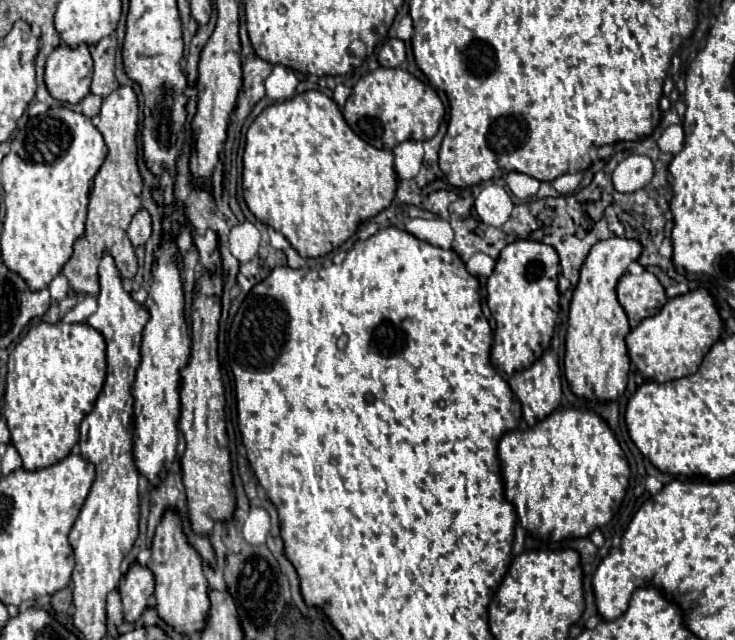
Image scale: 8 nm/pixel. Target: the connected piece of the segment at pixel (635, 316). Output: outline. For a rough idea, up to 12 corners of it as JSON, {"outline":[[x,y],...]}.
{"outline":[[649,271],[625,273],[617,297],[631,321],[653,317],[667,303]]}

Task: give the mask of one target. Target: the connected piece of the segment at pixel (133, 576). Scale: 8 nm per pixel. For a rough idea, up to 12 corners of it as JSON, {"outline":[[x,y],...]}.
{"outline":[[131,563],[119,593],[125,621],[137,621],[153,595],[149,567]]}

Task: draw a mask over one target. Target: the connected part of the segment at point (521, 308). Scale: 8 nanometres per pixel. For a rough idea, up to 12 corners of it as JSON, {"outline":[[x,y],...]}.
{"outline":[[509,243],[487,281],[491,363],[513,375],[559,313],[551,245]]}

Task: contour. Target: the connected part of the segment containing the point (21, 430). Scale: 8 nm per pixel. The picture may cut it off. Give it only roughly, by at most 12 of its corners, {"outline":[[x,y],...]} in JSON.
{"outline":[[37,323],[9,355],[23,469],[73,453],[103,389],[105,339]]}

